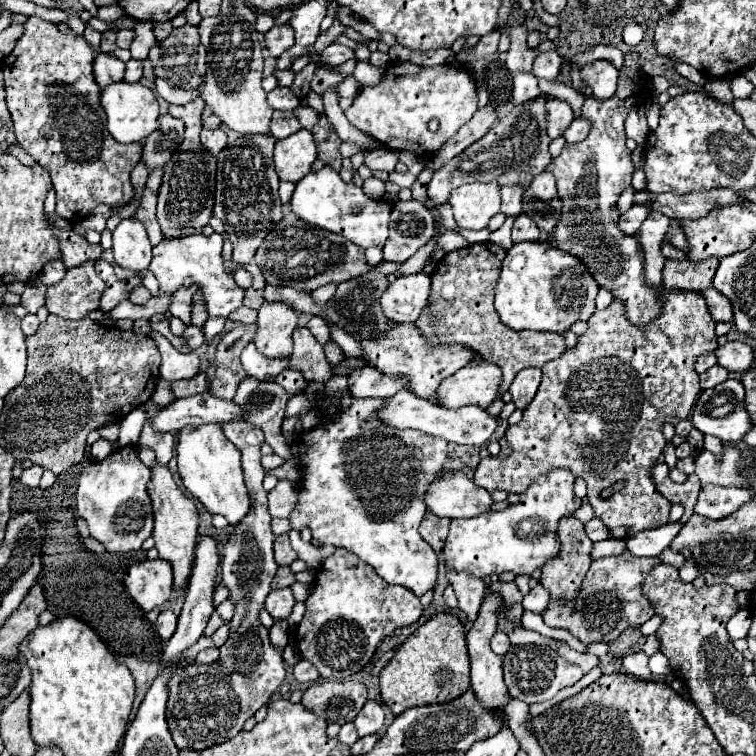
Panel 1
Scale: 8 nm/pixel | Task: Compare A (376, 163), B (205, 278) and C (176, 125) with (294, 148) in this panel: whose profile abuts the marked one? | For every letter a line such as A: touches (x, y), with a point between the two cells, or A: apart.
A: apart
B: apart
C: apart

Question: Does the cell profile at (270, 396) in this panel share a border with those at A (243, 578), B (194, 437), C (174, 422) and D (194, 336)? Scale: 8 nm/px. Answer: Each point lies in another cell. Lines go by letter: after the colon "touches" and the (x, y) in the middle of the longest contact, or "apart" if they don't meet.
A: touches (256, 427)
B: apart
C: touches (239, 407)
D: apart

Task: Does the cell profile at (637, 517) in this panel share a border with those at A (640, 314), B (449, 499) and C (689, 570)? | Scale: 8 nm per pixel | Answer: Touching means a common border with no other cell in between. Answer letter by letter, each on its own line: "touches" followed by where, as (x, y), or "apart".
A: touches (628, 317)
B: touches (481, 486)
C: apart

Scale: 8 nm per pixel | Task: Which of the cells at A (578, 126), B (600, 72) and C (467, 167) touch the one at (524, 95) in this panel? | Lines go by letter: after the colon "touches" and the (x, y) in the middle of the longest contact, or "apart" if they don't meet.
A: apart
B: apart
C: touches (528, 100)

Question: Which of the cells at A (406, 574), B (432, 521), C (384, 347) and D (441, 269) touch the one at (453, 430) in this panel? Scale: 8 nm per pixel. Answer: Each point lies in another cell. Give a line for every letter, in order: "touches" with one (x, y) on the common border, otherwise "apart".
A: touches (408, 427)
B: apart
C: touches (420, 396)
D: touches (489, 413)

